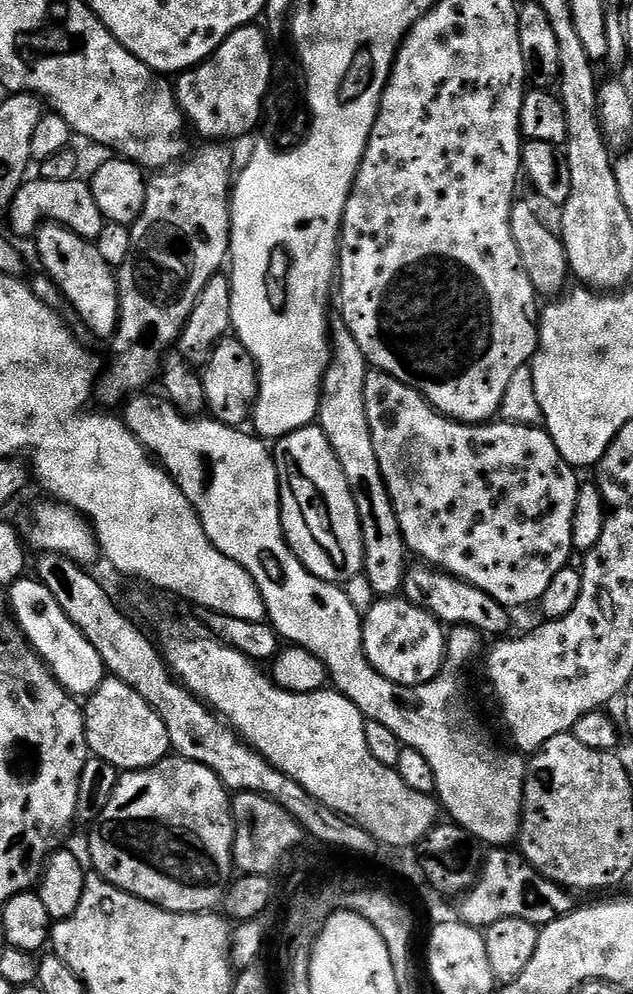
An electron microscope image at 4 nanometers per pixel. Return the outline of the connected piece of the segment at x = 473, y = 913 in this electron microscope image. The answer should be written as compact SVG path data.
M492 850L482 860L479 877L475 884L459 897L460 913L458 919L471 928L485 929L502 918L522 918L543 926L554 922L560 916L575 912L578 904L574 902L573 893L552 880L547 880L533 864L528 863L519 851Z

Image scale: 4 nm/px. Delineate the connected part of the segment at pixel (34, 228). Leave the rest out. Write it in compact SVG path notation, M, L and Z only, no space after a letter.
M77 178L66 182L32 179L20 187L10 205L12 228L18 235L32 238L45 222L59 222L82 238L96 241L98 234L102 234L102 226L106 221L102 210L98 210L98 202L94 202L92 186L87 179Z

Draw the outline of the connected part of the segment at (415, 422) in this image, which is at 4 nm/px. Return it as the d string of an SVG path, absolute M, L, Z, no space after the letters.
M375 370L369 371L366 378L366 418L370 422L370 438L374 438L374 454L378 454L378 466L382 470L382 478L386 482L386 490L392 499L392 505L398 518L400 533L404 536L404 547L409 553L423 562L450 576L473 584L478 590L490 594L497 602L509 610L520 608L523 604L535 605L546 594L546 586L554 579L558 570L569 567L572 546L572 523L574 510L578 502L581 481L576 480L577 469L567 464L558 454L558 446L550 438L543 427L531 424L509 424L507 422L485 422L483 424L462 424L459 420L449 420L447 416L437 412L420 392L410 386L398 382L392 376Z

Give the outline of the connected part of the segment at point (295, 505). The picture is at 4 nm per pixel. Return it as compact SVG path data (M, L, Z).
M318 426L294 430L281 440L275 441L274 455L280 483L280 517L284 527L284 539L310 574L331 584L347 585L348 581L363 573L364 539L350 486L346 486L346 474L342 474L342 466L338 466L338 458L326 434Z

